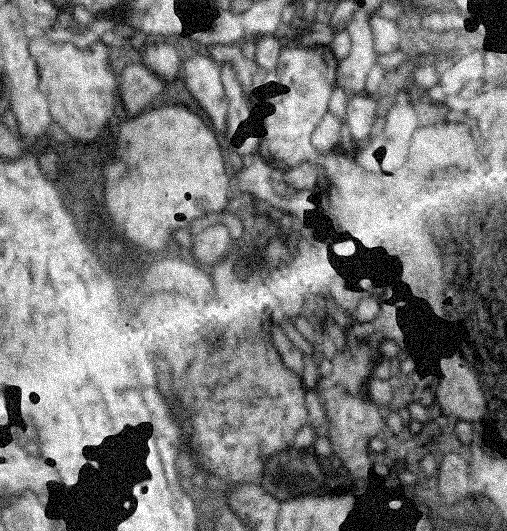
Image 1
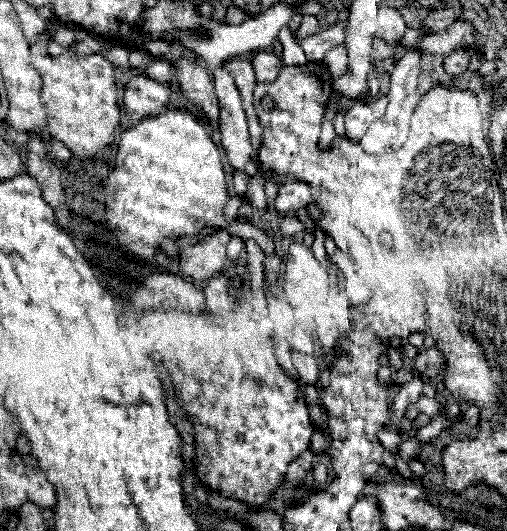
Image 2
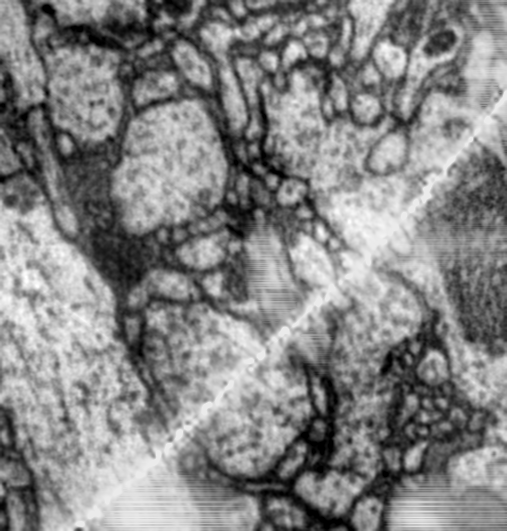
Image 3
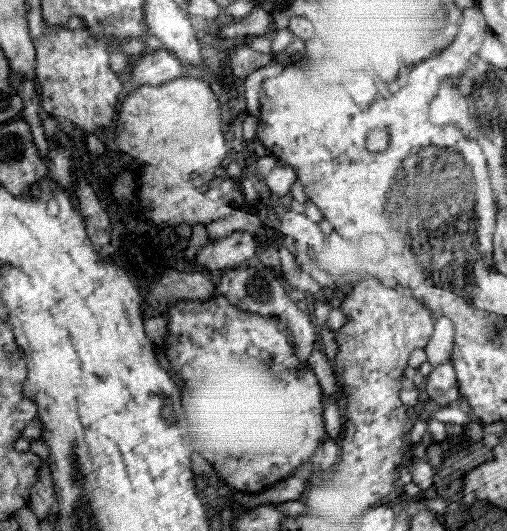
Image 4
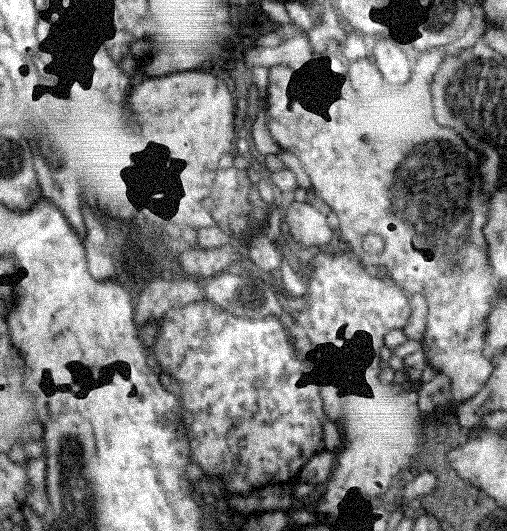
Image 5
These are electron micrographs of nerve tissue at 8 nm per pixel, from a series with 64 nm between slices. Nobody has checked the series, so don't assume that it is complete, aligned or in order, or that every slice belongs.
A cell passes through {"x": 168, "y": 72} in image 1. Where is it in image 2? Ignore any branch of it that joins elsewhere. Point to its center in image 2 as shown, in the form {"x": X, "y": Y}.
{"x": 160, "y": 70}

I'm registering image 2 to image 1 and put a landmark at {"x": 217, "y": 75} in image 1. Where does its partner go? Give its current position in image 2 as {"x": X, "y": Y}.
{"x": 215, "y": 88}

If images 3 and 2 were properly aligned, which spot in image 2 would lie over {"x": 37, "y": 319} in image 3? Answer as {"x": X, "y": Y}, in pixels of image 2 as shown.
{"x": 36, "y": 330}

